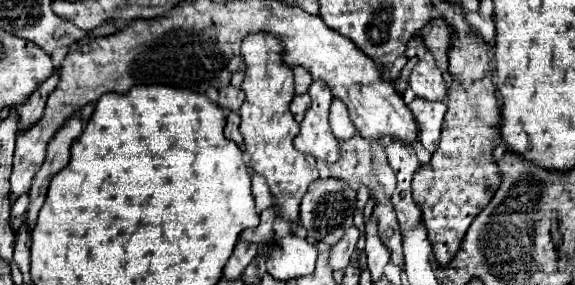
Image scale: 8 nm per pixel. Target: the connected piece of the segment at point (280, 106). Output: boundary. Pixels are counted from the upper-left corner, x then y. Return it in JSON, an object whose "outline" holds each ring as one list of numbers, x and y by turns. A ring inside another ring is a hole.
{"outline":[[264,32,250,34,244,38,242,58,246,62,246,78,242,90,246,94,246,100,240,106,238,114,242,118,240,132,244,136,246,154,250,154,250,168,266,178,266,184,270,186,270,192,276,200,278,218,290,224,298,224,300,200,306,194,308,186,318,178,318,168,312,156,298,152,292,144,292,140,300,132,300,126,288,110,294,98,294,80,292,70,282,64,280,50,280,40]]}

